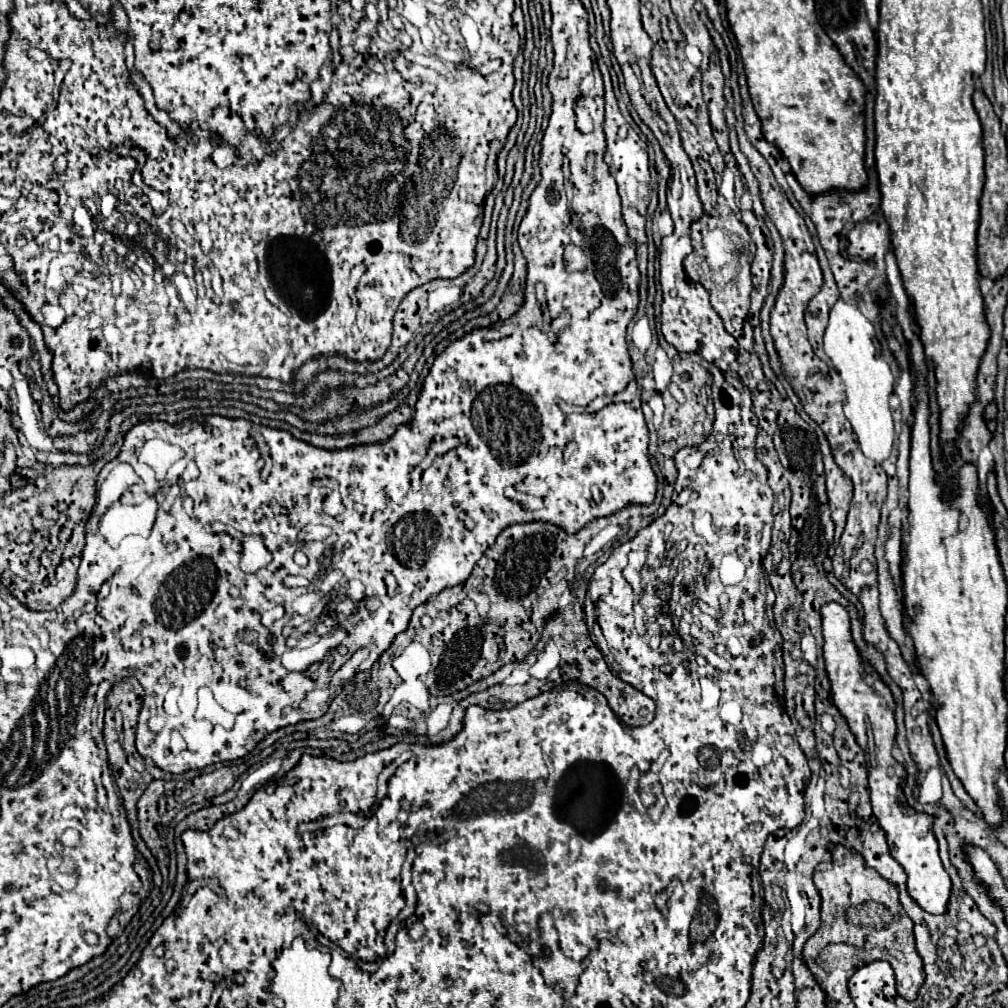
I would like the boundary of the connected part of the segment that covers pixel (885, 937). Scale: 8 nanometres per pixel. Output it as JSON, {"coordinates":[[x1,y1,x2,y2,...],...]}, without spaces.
{"coordinates":[[836,846,832,856,832,868,814,874,814,884,822,896,822,926,804,946,804,960,808,968,818,976,820,970,816,966,816,958,820,950,834,942,846,942,862,948,868,962,888,960,896,972,898,994,906,1000,916,1000,918,990,924,984,924,962,914,944,914,922,900,906,896,886,876,874,876,870,864,866,864,858,860,858,856,850]]}

